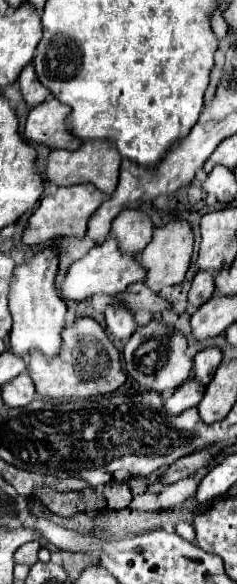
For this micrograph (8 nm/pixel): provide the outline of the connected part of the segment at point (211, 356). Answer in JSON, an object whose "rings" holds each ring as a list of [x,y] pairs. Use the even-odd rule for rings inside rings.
{"rings":[[[205,348],[197,352],[193,358],[193,380],[207,386],[221,362],[221,350],[219,348]]]}

